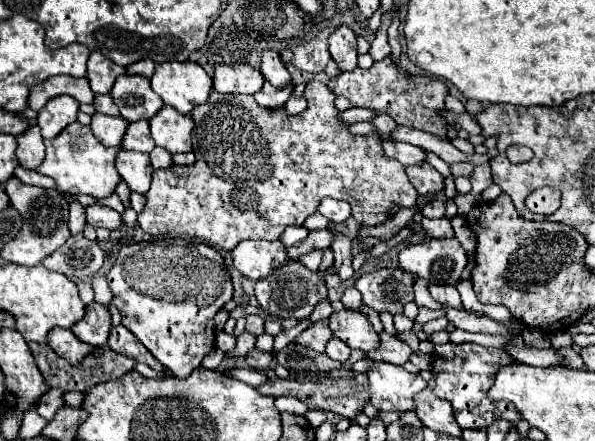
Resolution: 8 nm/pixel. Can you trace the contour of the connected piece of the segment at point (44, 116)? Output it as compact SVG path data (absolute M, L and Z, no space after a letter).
M60 95L50 99L40 111L38 111L38 127L44 139L56 137L66 125L76 121L78 113L78 101L70 95Z

